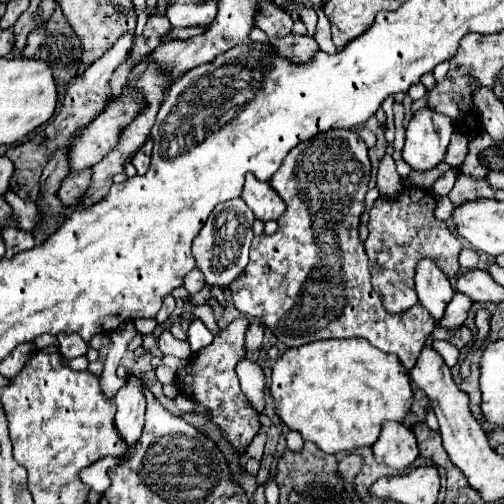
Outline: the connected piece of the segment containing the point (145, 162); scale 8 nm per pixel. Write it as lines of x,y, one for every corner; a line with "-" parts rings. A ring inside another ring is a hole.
147,138
147,142
133,154
131,162
133,166
137,168
137,174
145,174
149,170
149,160
151,160
151,146
153,146
153,140

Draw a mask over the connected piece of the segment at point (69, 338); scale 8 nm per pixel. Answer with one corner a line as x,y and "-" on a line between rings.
57,334
57,340
59,340
59,352
71,360
71,358
77,358
77,356
83,356
87,354
87,344
81,340
79,334

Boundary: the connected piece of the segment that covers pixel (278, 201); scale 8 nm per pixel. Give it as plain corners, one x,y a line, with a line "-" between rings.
253,174
245,176
245,186
243,186
241,198
253,210
255,218
259,218
263,222
277,220
287,208
283,198
271,188
271,184
257,180

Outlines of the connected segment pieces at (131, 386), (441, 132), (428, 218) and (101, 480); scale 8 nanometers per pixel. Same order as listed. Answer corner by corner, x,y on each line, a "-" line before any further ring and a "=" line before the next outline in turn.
129,376
123,384
123,388
115,394
117,404
117,416
115,424
119,428
119,434
123,440
127,440
129,446
133,446
143,430
145,422
145,394
143,394
145,382
141,376
=
425,106
413,114
407,126
407,138
403,148
403,160
413,170
429,170
437,166
449,146
453,128
445,114
=
403,186
403,190
395,198
379,196
371,206
369,214
369,240
365,242
365,250
371,264
383,266
383,272
371,272
373,290
381,296
383,306
391,314
405,312
407,308
417,304
415,292
415,268
419,260
431,258
447,278
455,278
461,272
459,252
463,246
459,238
453,236
445,220
435,216
437,200
429,190
421,190
415,186
=
111,456
101,458
101,460
97,460
95,464
87,466
87,470
81,472
81,480
85,480
85,484
89,484
93,492
103,494
103,492
107,490
107,486
109,486
107,470
109,470
111,466
117,466
119,462
121,462
121,458
111,458

